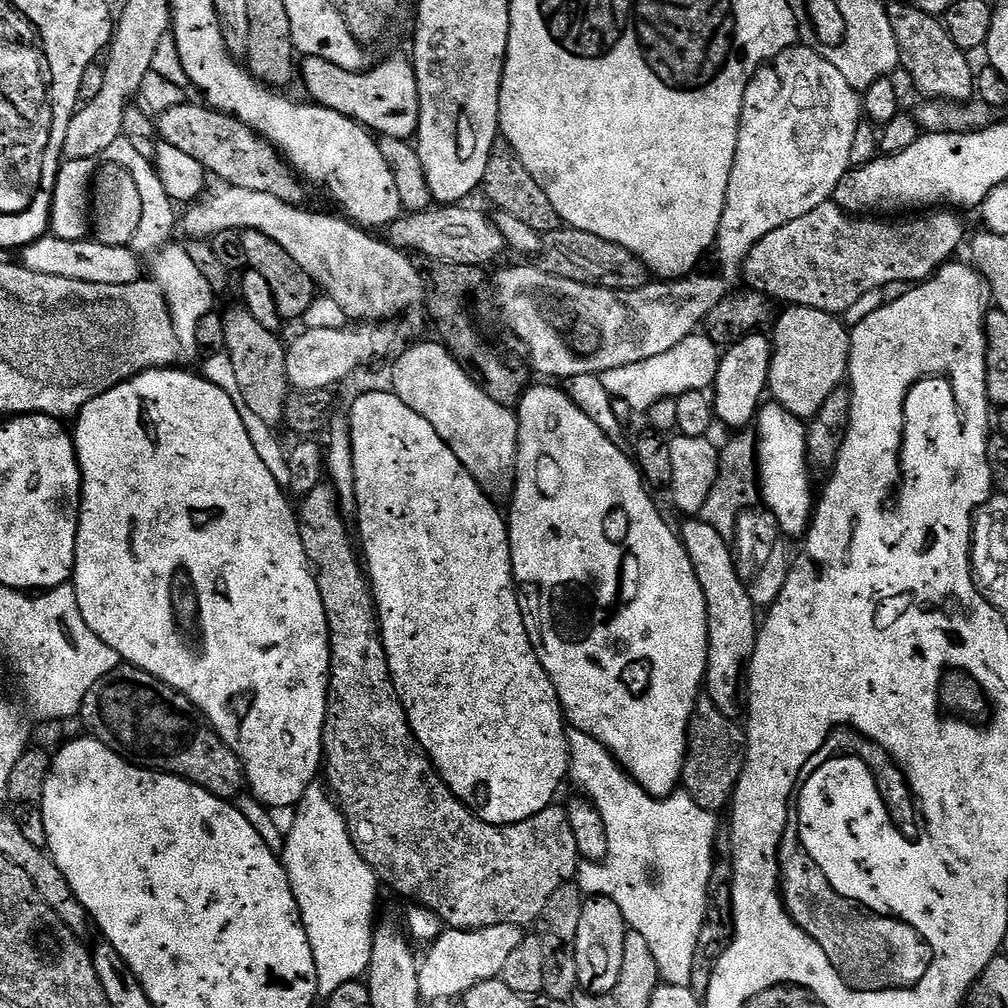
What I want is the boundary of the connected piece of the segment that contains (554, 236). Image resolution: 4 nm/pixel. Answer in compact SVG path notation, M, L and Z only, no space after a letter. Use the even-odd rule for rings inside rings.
M564 226L547 233L542 240L543 256L542 267L545 272L558 278L566 278L570 282L582 282L595 288L609 288L612 292L629 292L650 280L648 267L634 254L630 254L630 250L614 242L606 242L606 238L579 232L577 228Z

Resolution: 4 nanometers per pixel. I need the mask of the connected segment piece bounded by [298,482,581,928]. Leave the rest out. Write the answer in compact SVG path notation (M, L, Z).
M325 482L316 487L303 497L298 504L298 519L300 521L300 537L302 546L308 555L308 562L312 571L316 573L318 590L322 594L322 606L326 610L326 622L328 623L328 637L330 638L330 654L332 655L332 683L328 685L328 713L326 714L326 726L324 727L324 764L326 776L332 779L336 787L335 799L338 801L341 812L348 820L348 826L352 830L352 838L356 842L356 849L364 855L364 860L369 864L377 877L385 885L397 888L404 896L409 896L412 902L419 907L428 908L439 916L448 928L489 928L490 926L502 926L503 924L518 924L521 926L535 925L543 916L554 890L560 885L569 883L577 875L578 865L581 863L578 842L574 840L574 830L568 821L568 813L563 807L553 806L542 810L534 818L523 820L517 824L488 824L483 818L477 816L463 800L460 800L452 792L452 787L446 783L440 775L435 764L428 756L428 751L418 742L414 730L408 721L408 715L404 709L404 703L400 700L400 694L396 691L396 683L392 681L390 666L386 658L384 640L380 636L380 618L376 614L376 599L372 597L372 586L368 579L365 565L362 563L358 544L352 541L352 532L348 529L349 522L346 519L340 500L331 483Z

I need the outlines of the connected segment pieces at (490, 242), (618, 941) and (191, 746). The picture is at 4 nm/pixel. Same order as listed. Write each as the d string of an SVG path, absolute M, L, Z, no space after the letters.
M450 204L447 206L433 206L425 210L425 212L408 212L407 214L401 214L399 218L394 221L393 224L388 225L386 229L386 239L389 244L392 245L393 248L398 248L403 250L405 253L413 254L412 252L416 252L415 254L419 254L420 256L429 256L431 260L441 260L442 262L458 262L462 266L474 266L475 268L481 266L488 266L488 263L491 260L496 260L499 258L503 252L506 252L506 245L504 242L503 235L498 230L498 226L496 225L495 219L491 215L487 216L484 212L479 212L476 208L464 208L468 206L461 206L460 204Z
M598 896L585 903L582 910L582 923L578 925L576 957L578 958L580 988L587 995L601 996L614 990L614 986L618 986L618 978L622 974L624 951L628 945L629 931L622 910L613 900Z
M121 666L106 674L106 678L99 680L90 694L86 694L79 719L84 720L85 726L92 731L89 733L107 748L114 749L125 758L135 758L145 768L166 772L169 776L182 776L199 788L213 792L221 800L231 801L236 798L232 796L245 791L244 763L236 757L234 750L230 750L230 746L212 728L208 719L196 709L194 702L140 668Z

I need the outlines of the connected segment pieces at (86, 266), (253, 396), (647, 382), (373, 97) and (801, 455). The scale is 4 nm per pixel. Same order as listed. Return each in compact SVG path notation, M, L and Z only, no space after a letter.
M45 234L19 253L19 263L36 274L54 274L54 278L74 278L74 282L98 282L100 286L120 286L141 279L141 257L131 247L106 246L101 240L63 240Z
M237 306L237 308L230 309L229 312L225 311L223 318L226 326L224 347L238 373L238 386L242 386L242 402L250 406L250 410L254 410L254 414L258 414L258 418L262 418L262 422L273 426L283 425L286 420L285 408L290 395L287 370L288 349L285 341L280 341L281 337L277 333L266 330L266 326L262 326L262 322L258 322L258 318L254 318L254 314L250 314L250 310L246 307Z
M693 334L678 342L674 350L666 350L666 354L654 354L654 358L606 370L600 373L599 378L613 400L628 403L633 413L644 414L654 406L654 402L662 402L662 398L681 396L690 390L712 388L720 369L721 355L721 349L707 334Z
M309 56L302 64L302 80L308 87L308 92L315 103L324 108L334 110L343 116L349 116L356 123L381 137L389 136L395 140L408 140L415 137L418 132L418 117L420 115L420 87L416 81L416 65L411 59L396 56L393 60L384 60L377 68L369 67L367 70L352 71L344 69L333 62L324 61L320 57Z
M768 402L763 405L763 414L757 415L754 421L754 431L756 433L756 458L758 461L758 492L762 497L762 504L764 500L763 507L774 514L774 518L778 518L778 522L782 526L784 535L789 538L795 538L795 536L803 537L807 533L811 523L812 516L814 513L814 496L812 500L812 476L808 473L808 468L810 469L810 445L808 443L808 430L805 421L801 417L790 414L786 409L775 402Z

